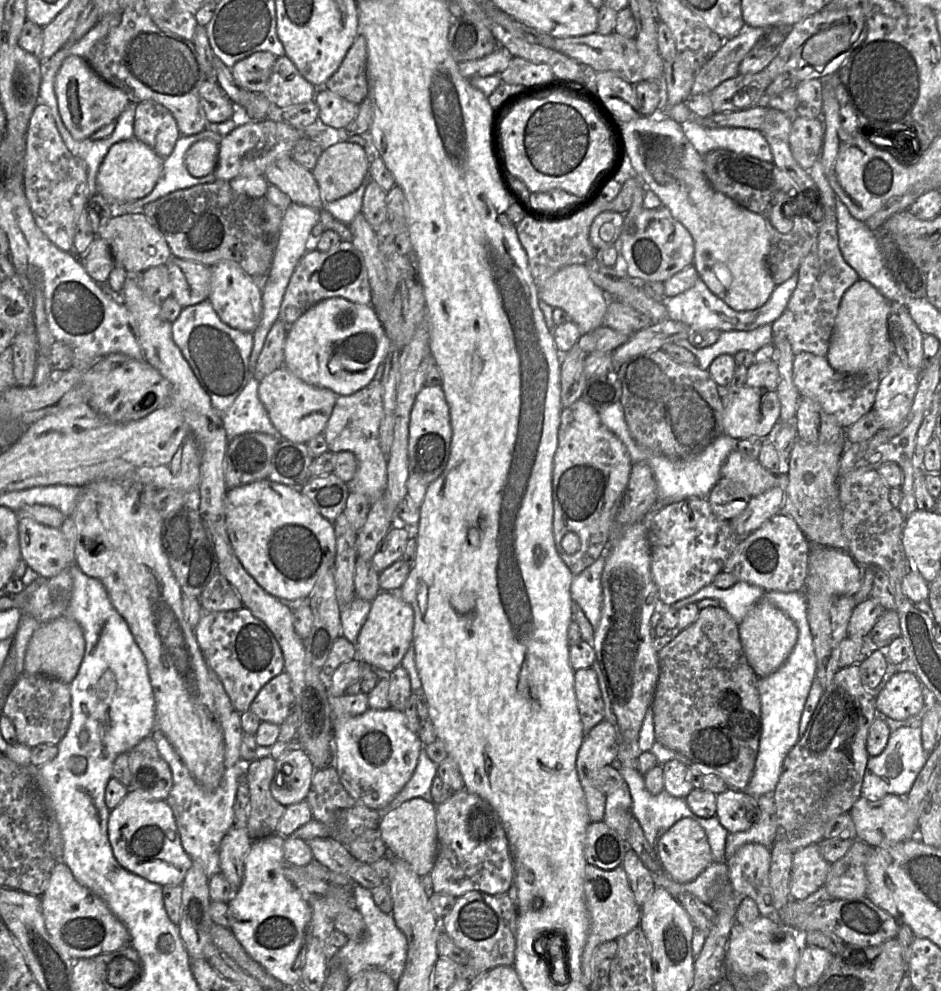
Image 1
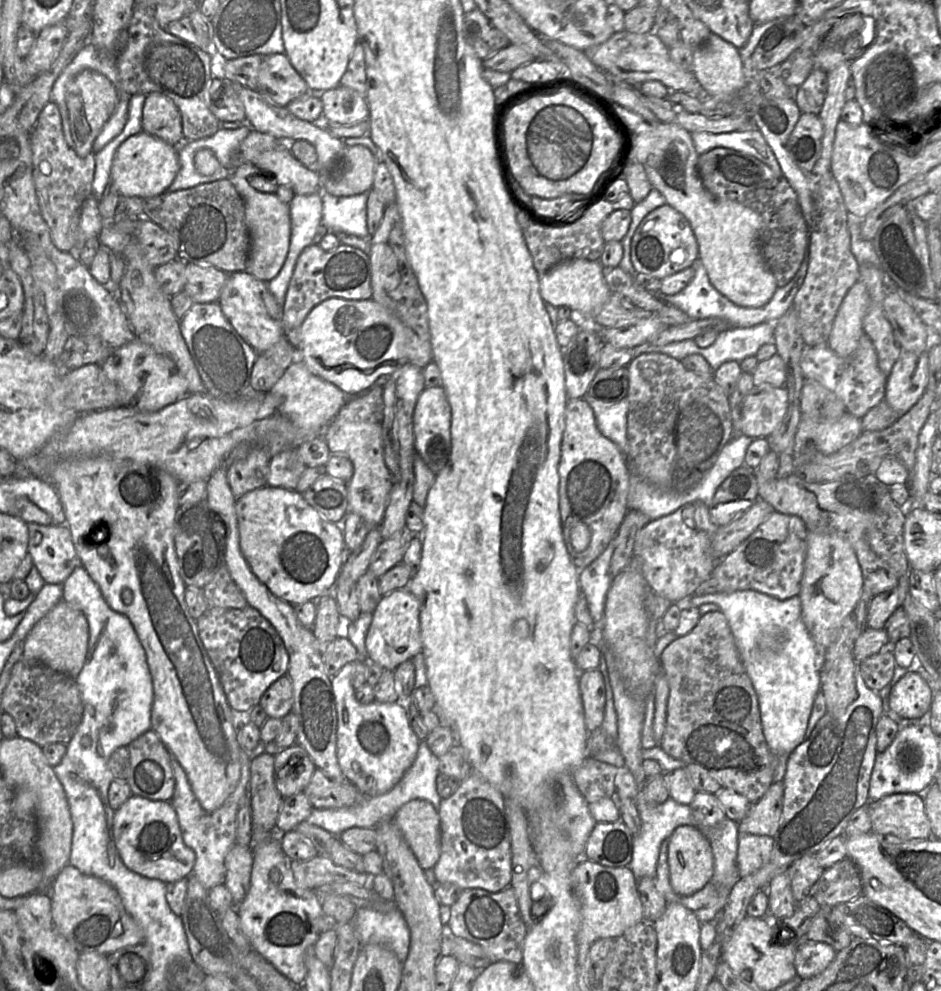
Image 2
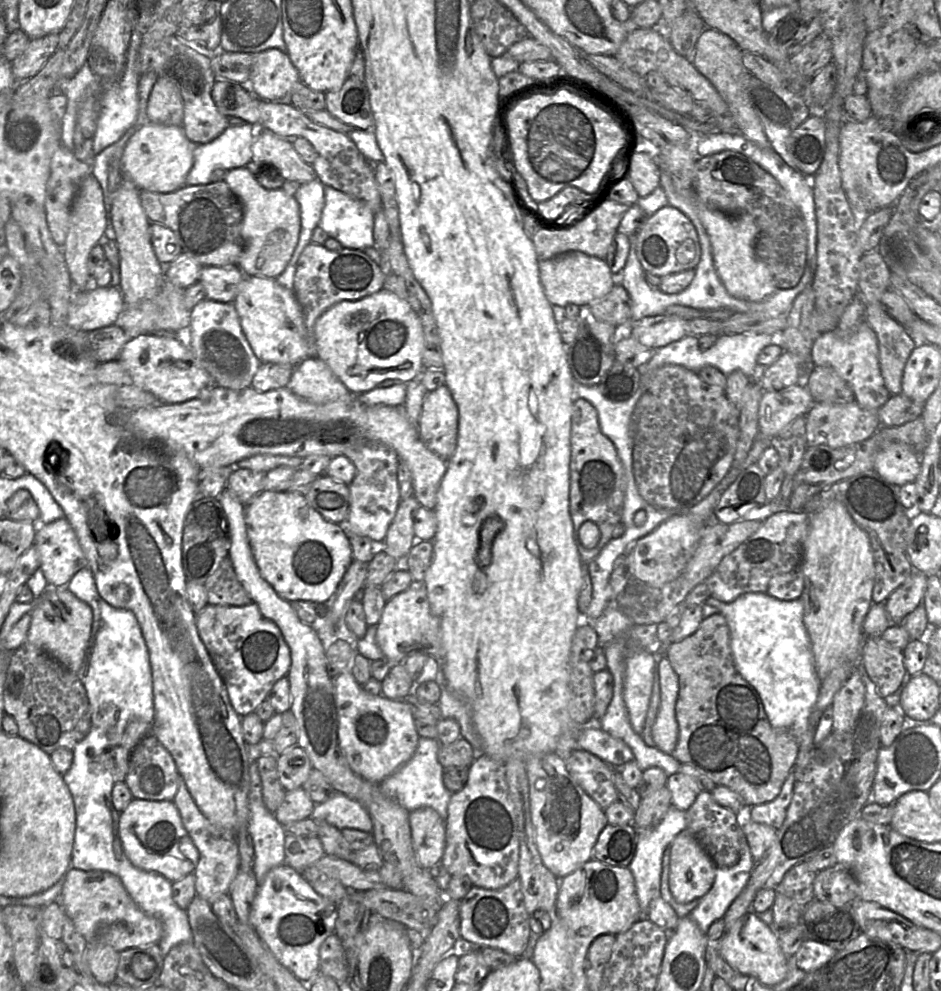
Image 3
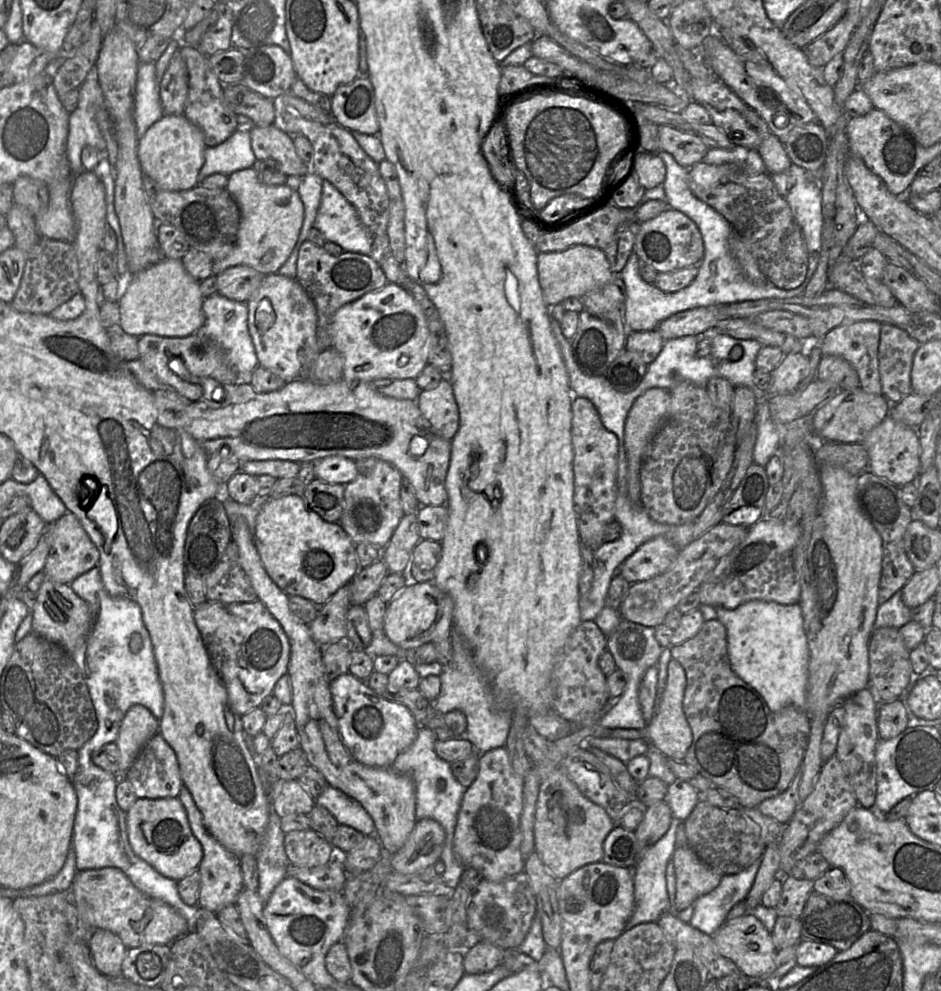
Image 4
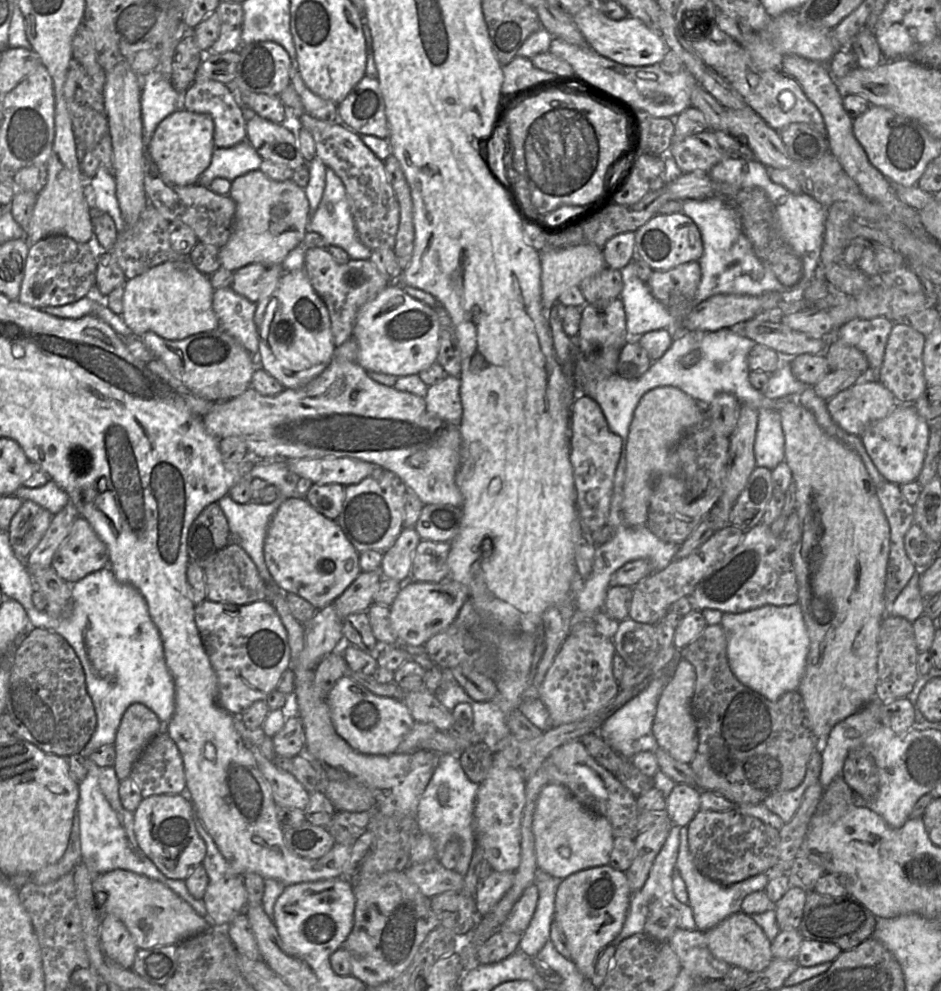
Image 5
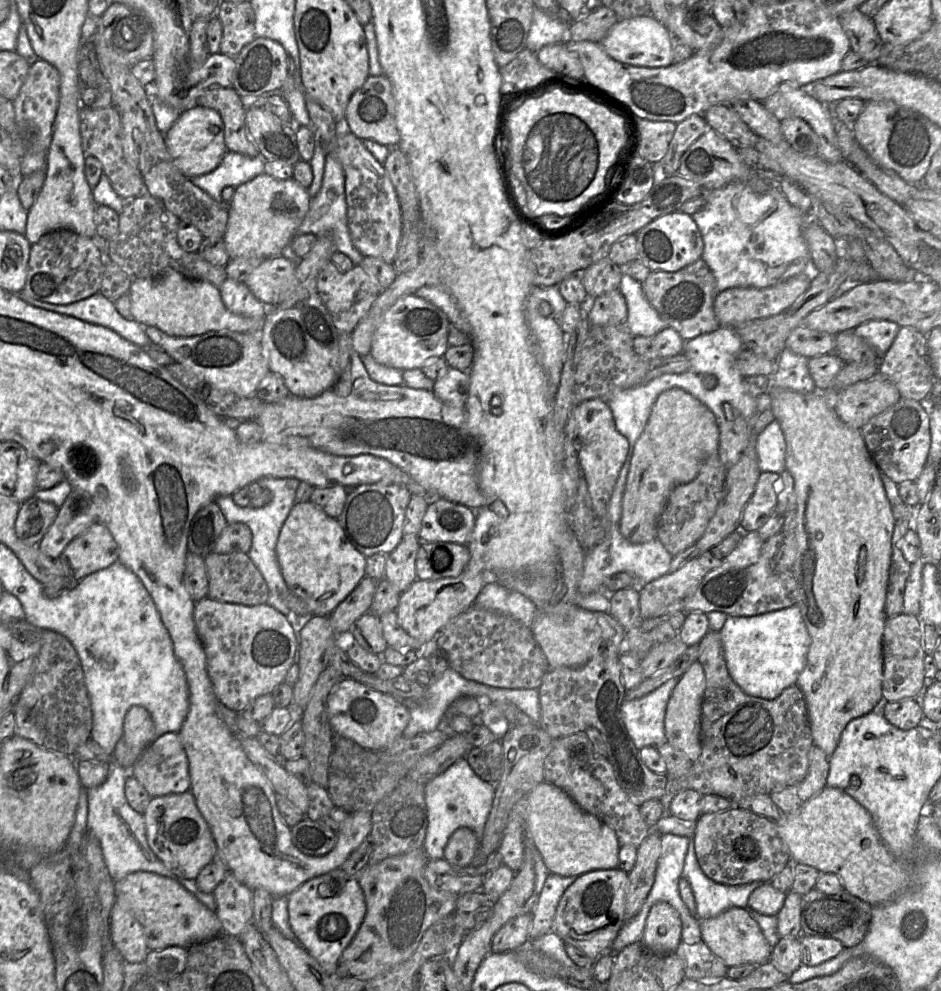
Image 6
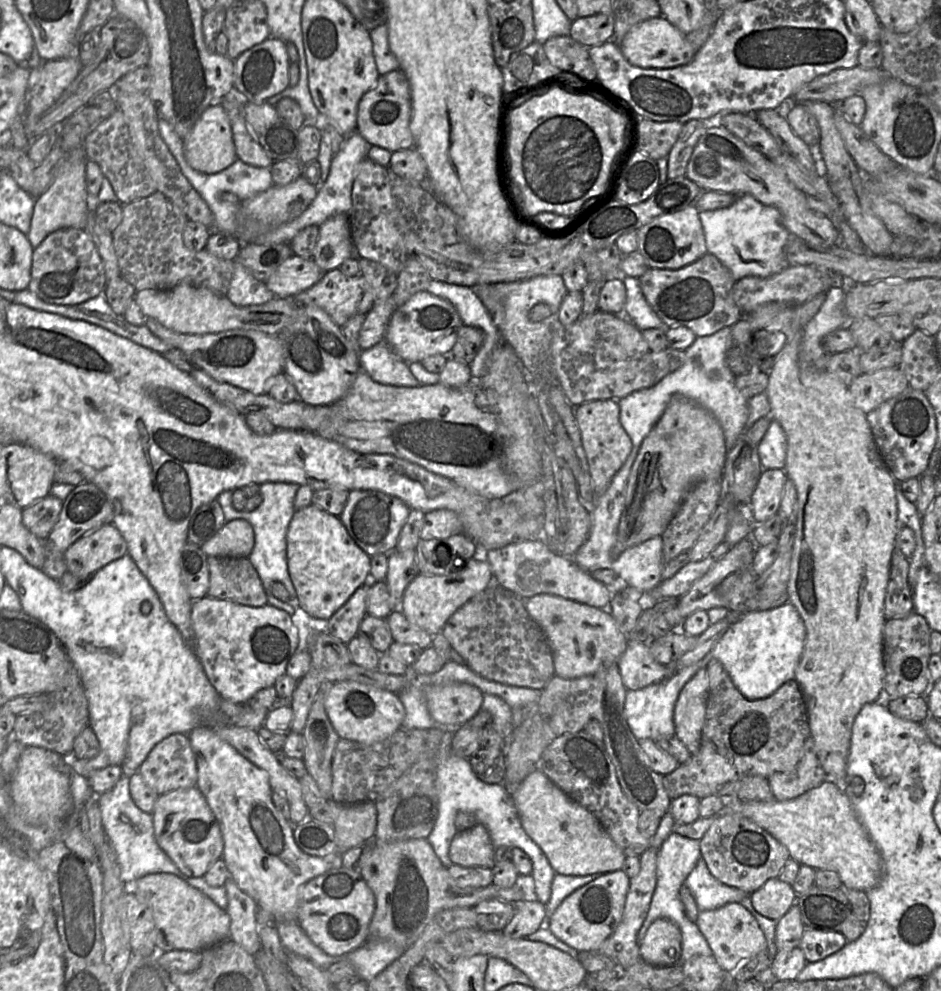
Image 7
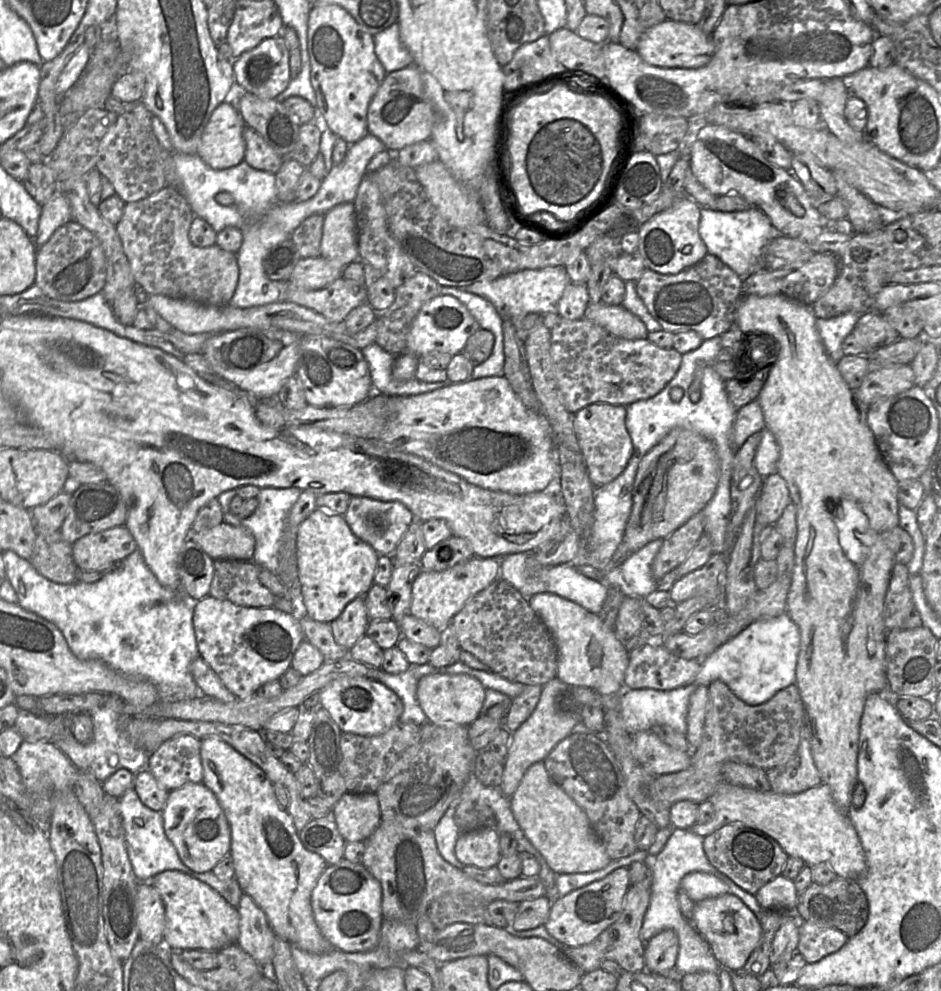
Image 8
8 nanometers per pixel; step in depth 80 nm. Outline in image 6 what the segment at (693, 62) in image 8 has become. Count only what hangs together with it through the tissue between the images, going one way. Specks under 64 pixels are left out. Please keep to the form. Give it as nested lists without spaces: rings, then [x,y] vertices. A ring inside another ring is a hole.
[[[651,14],[619,20],[600,42],[606,53],[623,64],[639,67],[666,67],[672,64],[674,39],[668,28]]]

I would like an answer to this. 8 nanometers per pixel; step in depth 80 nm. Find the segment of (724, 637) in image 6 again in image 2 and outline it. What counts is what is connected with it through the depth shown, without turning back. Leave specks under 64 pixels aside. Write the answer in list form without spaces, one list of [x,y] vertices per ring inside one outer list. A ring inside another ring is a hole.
[[[741,590],[693,594],[674,604],[685,609],[706,603],[719,606],[728,620],[740,658],[757,694],[765,740],[776,758],[773,783],[781,782],[789,755],[806,739],[813,703],[820,692],[820,654],[803,622],[800,596],[780,600],[758,591]],[[780,631],[787,635],[781,651],[772,652],[759,647],[759,636],[762,633]]]

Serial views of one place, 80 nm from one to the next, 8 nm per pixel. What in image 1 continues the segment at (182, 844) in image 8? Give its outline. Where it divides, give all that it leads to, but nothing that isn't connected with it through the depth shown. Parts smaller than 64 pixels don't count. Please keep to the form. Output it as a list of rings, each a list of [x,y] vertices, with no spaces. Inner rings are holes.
[[[129,790],[121,803],[110,811],[108,838],[116,860],[124,869],[162,887],[181,885],[193,864],[182,847],[169,804],[166,800],[153,800],[141,791]]]

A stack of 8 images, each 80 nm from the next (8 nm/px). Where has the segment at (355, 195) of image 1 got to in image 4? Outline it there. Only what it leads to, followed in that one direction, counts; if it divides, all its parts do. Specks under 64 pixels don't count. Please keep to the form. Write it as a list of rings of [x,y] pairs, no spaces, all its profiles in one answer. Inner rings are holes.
[[[323,180],[313,228],[321,232],[326,242],[339,245],[344,252],[370,255],[374,235],[363,225],[354,206],[327,180]]]

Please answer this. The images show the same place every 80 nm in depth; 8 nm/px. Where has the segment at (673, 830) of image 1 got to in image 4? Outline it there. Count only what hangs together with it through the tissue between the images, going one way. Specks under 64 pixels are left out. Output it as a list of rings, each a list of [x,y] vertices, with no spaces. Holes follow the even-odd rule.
[[[689,845],[675,848],[671,861],[676,881],[673,911],[689,907],[719,885],[722,875],[705,865]]]

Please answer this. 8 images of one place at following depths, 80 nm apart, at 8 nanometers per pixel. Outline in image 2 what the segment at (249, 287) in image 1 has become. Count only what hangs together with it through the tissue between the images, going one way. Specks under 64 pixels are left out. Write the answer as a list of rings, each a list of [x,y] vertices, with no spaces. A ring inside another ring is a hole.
[[[241,271],[228,275],[218,300],[222,312],[257,354],[261,354],[285,337],[281,323],[283,306],[279,305],[267,287],[267,283]]]

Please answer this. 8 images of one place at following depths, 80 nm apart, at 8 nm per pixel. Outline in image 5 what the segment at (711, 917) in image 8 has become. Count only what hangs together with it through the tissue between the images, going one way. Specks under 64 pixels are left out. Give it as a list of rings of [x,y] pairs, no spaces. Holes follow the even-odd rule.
[[[741,911],[730,915],[704,933],[712,954],[731,967],[740,967],[749,973],[754,973],[764,970],[773,959],[772,942],[766,937],[761,927]]]

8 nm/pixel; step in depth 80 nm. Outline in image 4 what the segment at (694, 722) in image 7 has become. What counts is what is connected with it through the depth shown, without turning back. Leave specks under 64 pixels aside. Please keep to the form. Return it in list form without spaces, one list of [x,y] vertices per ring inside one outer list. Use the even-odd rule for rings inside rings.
[[[672,659],[668,664],[667,682],[657,712],[647,724],[647,740],[669,759],[683,761],[692,742],[692,731],[683,711],[686,674],[683,666]]]

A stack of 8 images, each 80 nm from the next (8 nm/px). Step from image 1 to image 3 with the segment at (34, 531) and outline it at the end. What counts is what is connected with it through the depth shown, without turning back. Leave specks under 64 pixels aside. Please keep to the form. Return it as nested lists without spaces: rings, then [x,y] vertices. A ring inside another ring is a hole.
[[[65,518],[49,524],[38,524],[32,546],[37,550],[39,569],[50,587],[66,586],[76,572],[87,567],[87,560],[75,531]]]

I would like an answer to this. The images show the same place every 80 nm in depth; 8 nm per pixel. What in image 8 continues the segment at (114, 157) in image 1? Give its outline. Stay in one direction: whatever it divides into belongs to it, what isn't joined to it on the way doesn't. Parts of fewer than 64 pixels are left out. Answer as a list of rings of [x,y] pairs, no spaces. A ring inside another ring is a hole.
[[[225,102],[219,104],[211,114],[195,154],[214,170],[223,170],[238,165],[244,161],[246,147],[243,131],[246,126],[238,109]]]

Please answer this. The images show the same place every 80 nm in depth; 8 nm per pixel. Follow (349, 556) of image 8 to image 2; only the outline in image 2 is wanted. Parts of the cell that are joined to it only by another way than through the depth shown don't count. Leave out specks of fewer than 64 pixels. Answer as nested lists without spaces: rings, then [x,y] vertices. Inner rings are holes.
[[[265,485],[237,498],[240,550],[254,575],[278,598],[293,606],[333,592],[347,559],[344,534],[295,490]]]

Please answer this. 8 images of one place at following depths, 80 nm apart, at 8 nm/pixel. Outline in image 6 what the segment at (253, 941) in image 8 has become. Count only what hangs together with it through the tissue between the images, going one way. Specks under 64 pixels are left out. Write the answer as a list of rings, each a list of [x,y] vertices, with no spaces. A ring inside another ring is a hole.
[[[228,867],[225,876],[212,891],[222,933],[239,938],[253,924],[253,890],[240,883]]]

